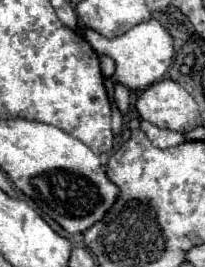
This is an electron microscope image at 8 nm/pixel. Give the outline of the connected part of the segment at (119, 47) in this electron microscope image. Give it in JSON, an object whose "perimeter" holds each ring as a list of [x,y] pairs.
{"perimeter":[[[150,18],[148,22],[140,22],[138,26],[134,26],[126,34],[122,34],[118,38],[110,38],[110,40],[106,40],[104,36],[100,36],[94,30],[84,28],[84,38],[90,42],[90,46],[98,54],[106,54],[106,56],[110,56],[116,62],[116,72],[114,72],[114,76],[110,80],[112,82],[122,82],[130,90],[148,88],[150,84],[162,80],[164,74],[168,72],[168,68],[172,66],[174,38],[168,32],[168,28],[156,18]]]}

